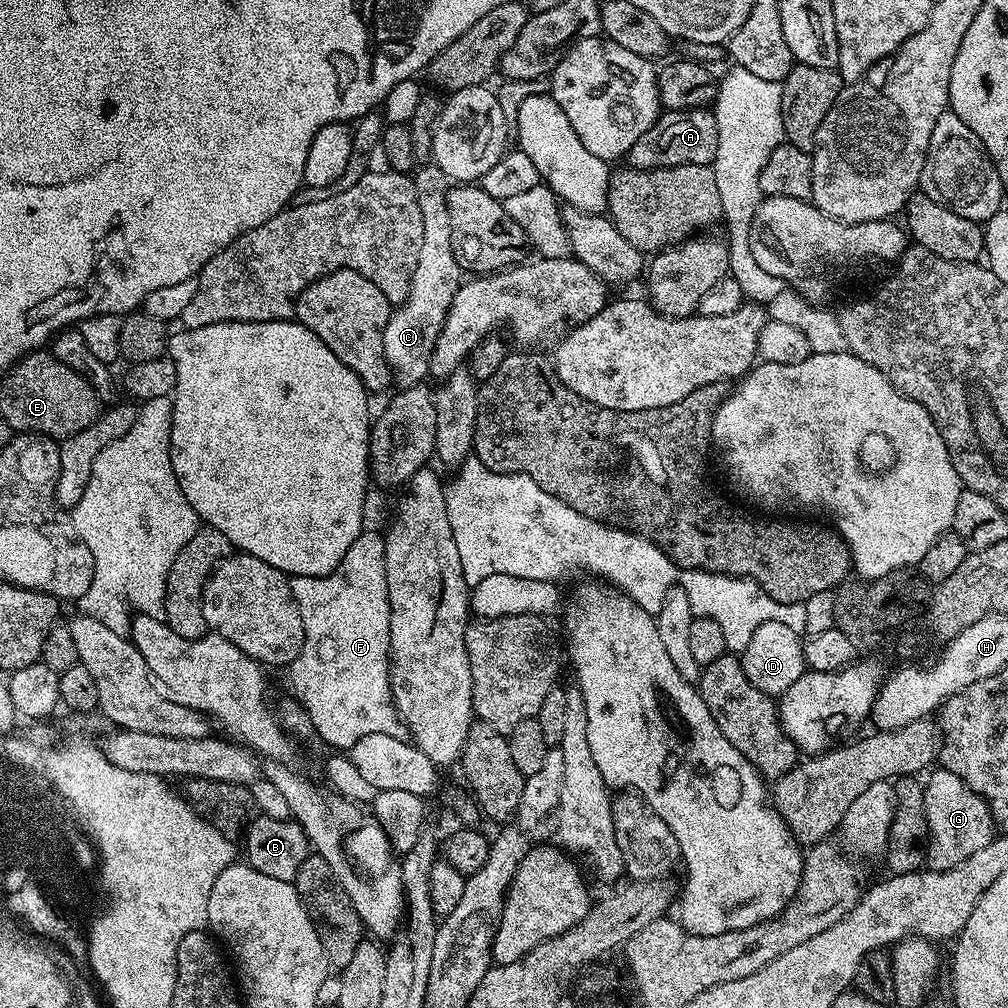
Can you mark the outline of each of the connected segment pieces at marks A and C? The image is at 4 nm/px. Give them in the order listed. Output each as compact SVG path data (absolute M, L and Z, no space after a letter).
M687 108L681 112L665 111L657 116L656 121L634 142L628 151L626 160L631 167L642 170L655 168L673 168L691 164L711 165L718 150L718 122L715 111L708 108Z
M424 162L415 169L410 182L416 191L418 210L422 210L422 247L418 250L418 262L414 266L408 296L404 303L393 311L384 331L384 357L392 367L395 383L400 388L412 388L425 379L424 375L426 377L429 375L432 367L432 351L438 342L438 334L450 310L450 302L462 283L462 269L454 258L454 246L450 242L450 214L446 210L446 198L450 187L448 177L435 162Z

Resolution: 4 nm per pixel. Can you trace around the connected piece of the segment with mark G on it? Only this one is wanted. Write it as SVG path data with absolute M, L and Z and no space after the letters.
M937 767L932 774L924 784L924 809L928 819L926 864L931 871L945 872L966 862L970 854L985 848L997 835L998 829L988 803L974 794L974 790L970 790L958 774L950 774L950 770L941 767Z

